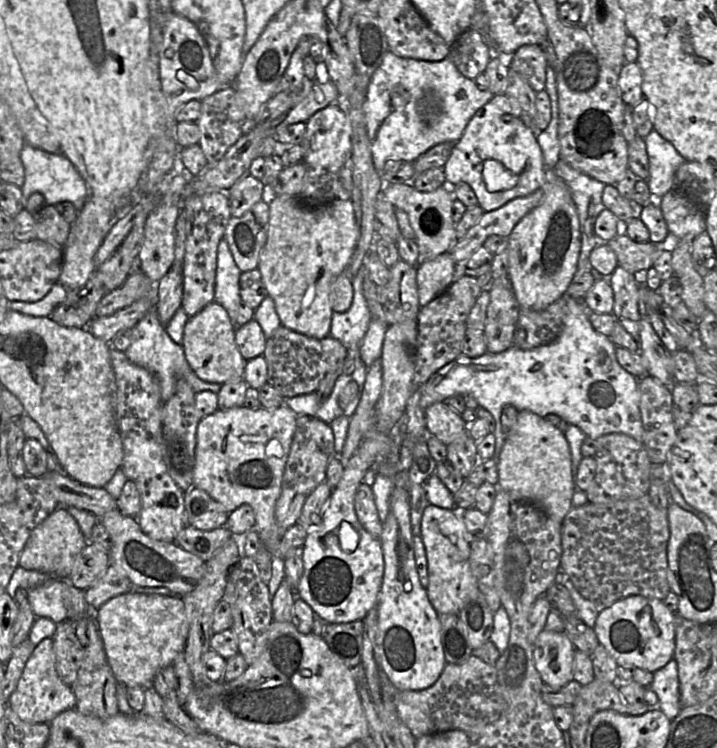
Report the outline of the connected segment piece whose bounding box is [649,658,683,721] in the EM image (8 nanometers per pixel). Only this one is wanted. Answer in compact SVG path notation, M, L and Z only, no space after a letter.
M672 658L653 673L651 688L658 696L658 708L672 721L682 710L677 661Z

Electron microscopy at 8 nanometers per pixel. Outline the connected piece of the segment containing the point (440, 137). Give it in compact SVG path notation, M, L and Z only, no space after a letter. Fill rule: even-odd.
M388 51L370 80L363 105L375 169L378 173L382 172L389 159L414 163L422 154L436 145L444 142L456 143L463 135L471 118L494 96L490 91L479 90L474 80L462 75L450 57L432 62L402 58ZM425 95L437 96L441 100L440 113L419 112L419 101Z

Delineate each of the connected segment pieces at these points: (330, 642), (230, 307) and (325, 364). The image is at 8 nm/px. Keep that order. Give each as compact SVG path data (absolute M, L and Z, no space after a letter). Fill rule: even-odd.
M356 620L348 623L327 623L323 638L328 647L349 667L362 665L365 623Z
M223 237L218 245L214 302L225 308L233 324L237 324L241 302L239 290L241 273Z
M280 326L273 336L267 339L263 356L268 367L267 382L284 398L291 398L316 392L329 372L344 365L348 350L330 335L316 339Z

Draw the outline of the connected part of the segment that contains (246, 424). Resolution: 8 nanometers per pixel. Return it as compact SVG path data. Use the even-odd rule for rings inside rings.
M286 404L275 409L250 409L242 406L215 412L200 419L196 430L195 465L193 486L207 492L220 502L230 513L241 504L249 504L255 514L255 528L263 545L273 557L278 555L278 548L283 533L275 519L275 505L281 494L285 464L296 429L297 413Z

